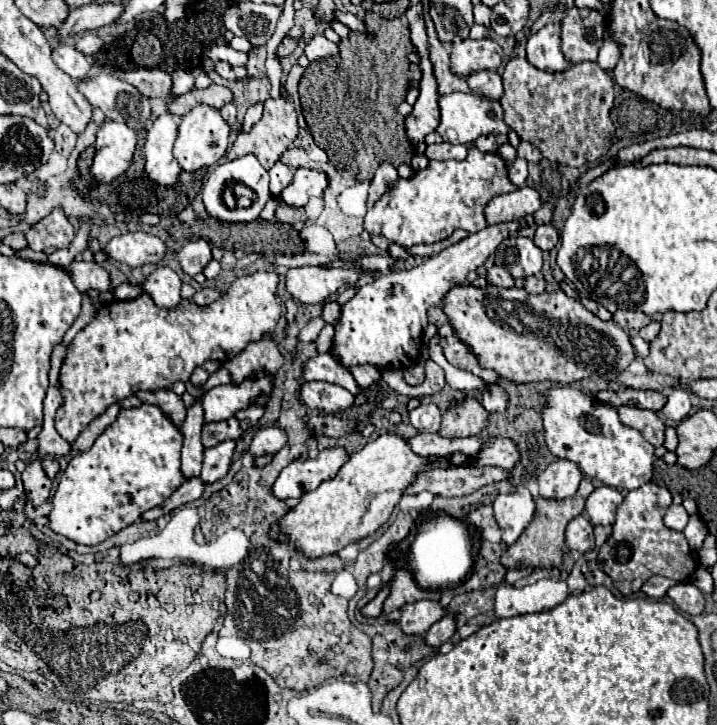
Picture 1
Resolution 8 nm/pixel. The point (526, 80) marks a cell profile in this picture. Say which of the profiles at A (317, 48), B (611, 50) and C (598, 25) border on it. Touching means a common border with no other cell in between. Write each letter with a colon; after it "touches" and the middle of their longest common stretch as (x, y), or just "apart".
A: apart
B: touches (601, 67)
C: touches (583, 61)

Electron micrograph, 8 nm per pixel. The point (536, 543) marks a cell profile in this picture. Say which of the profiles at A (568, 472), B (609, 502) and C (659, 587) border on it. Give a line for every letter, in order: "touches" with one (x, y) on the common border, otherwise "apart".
A: touches (564, 497)
B: touches (586, 499)
C: apart

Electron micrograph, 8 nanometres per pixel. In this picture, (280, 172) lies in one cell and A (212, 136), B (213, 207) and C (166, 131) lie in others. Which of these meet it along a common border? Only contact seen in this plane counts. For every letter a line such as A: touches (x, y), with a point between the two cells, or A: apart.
A: apart
B: touches (268, 183)
C: apart

